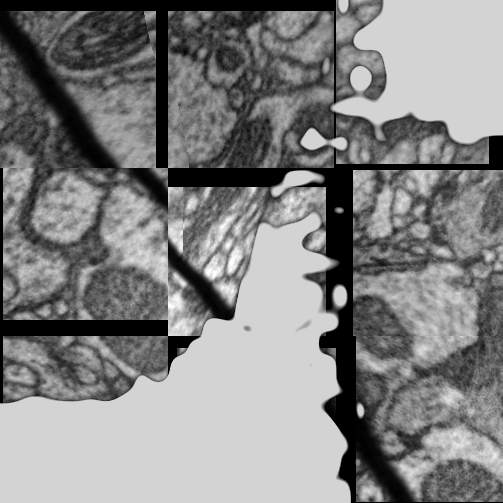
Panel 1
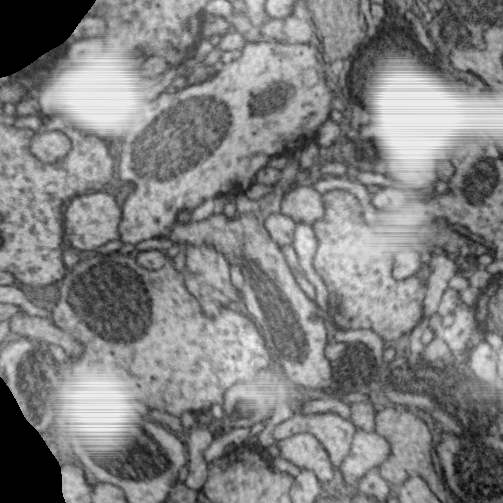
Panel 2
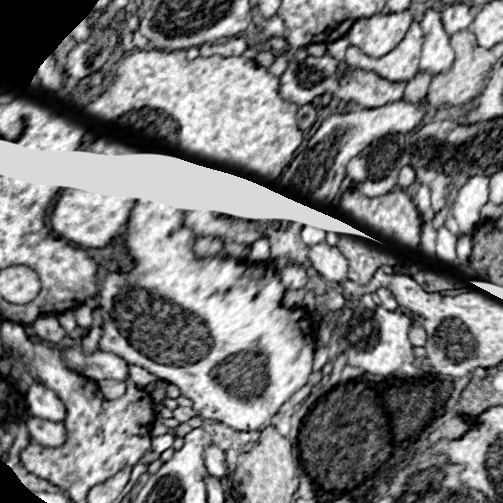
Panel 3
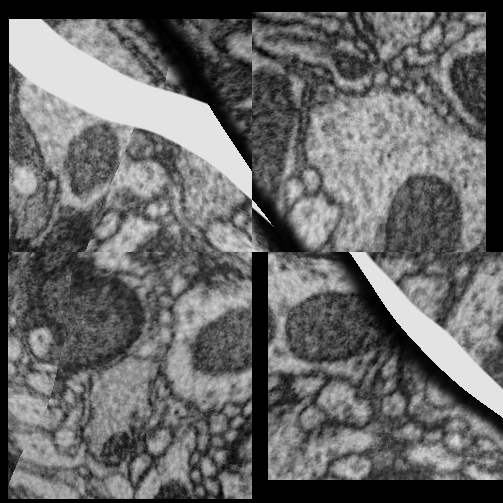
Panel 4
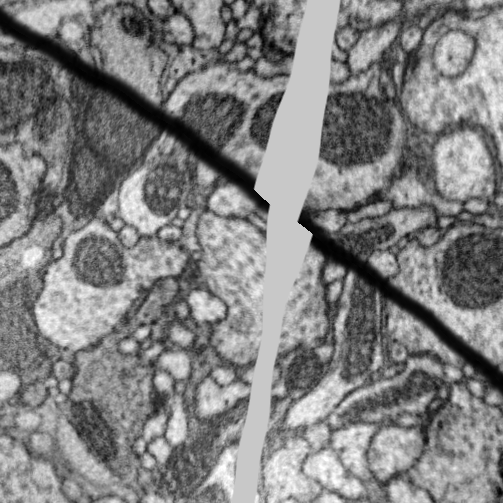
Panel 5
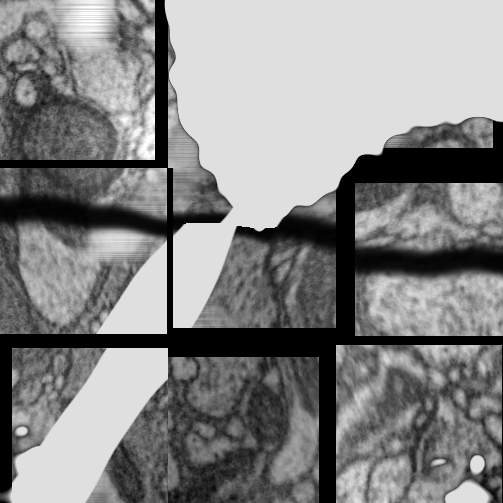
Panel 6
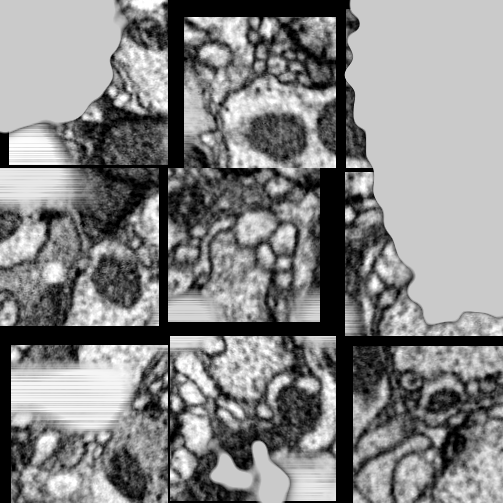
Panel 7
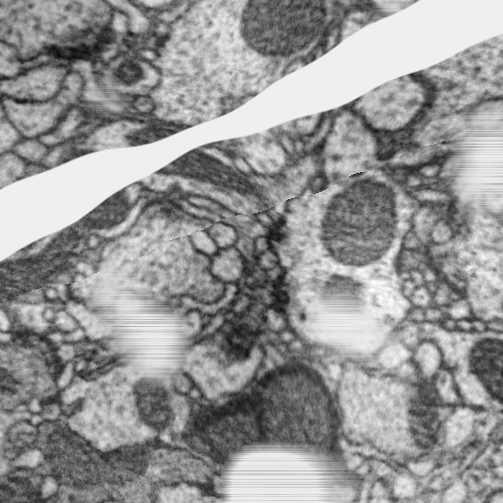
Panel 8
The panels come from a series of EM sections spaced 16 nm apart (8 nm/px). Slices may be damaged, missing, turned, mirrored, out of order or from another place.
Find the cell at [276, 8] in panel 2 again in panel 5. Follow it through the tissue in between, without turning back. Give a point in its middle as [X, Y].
[177, 29]

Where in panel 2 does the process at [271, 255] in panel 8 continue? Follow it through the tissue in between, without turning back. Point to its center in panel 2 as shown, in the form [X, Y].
[266, 176]

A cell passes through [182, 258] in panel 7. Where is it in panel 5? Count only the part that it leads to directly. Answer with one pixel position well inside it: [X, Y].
[170, 232]

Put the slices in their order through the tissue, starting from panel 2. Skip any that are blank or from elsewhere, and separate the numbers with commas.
2, 8, 1, 7, 3, 4, 6, 5

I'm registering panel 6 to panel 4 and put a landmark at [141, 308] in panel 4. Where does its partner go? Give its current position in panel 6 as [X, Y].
[114, 155]

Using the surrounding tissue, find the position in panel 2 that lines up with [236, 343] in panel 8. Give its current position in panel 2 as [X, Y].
[372, 151]

